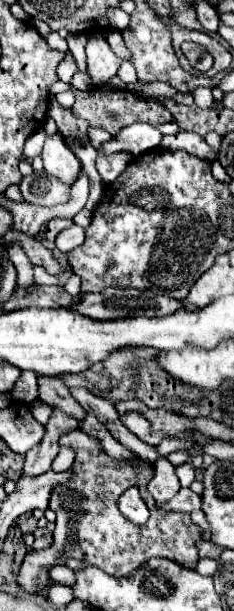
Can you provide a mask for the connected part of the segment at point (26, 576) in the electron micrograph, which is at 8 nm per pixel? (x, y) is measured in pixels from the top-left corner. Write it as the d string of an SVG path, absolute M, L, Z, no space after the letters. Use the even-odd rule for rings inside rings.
M79 427L61 435L59 445L75 451L71 479L57 485L51 493L49 509L57 513L57 525L53 531L55 543L49 549L31 551L25 555L17 577L23 589L27 589L29 593L41 591L49 583L49 567L53 563L65 563L69 557L85 559L117 579L127 577L151 557L167 557L187 569L193 569L197 565L197 541L201 539L201 529L189 519L187 513L169 513L165 517L155 513L155 499L147 491L147 485L155 475L153 465L143 463L141 459L111 459L103 451L101 441L87 435ZM127 487L137 487L151 511L151 517L145 525L127 521L117 509L117 497Z

